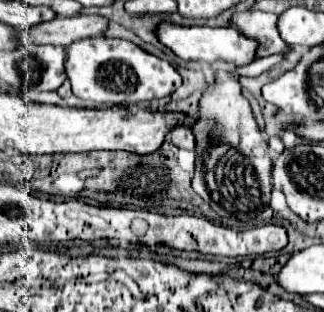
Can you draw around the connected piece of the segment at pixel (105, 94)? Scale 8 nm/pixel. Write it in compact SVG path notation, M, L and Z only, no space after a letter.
M81 38L67 48L67 76L73 94L93 104L129 104L139 100L155 100L171 96L181 86L179 72L129 40L119 38Z

